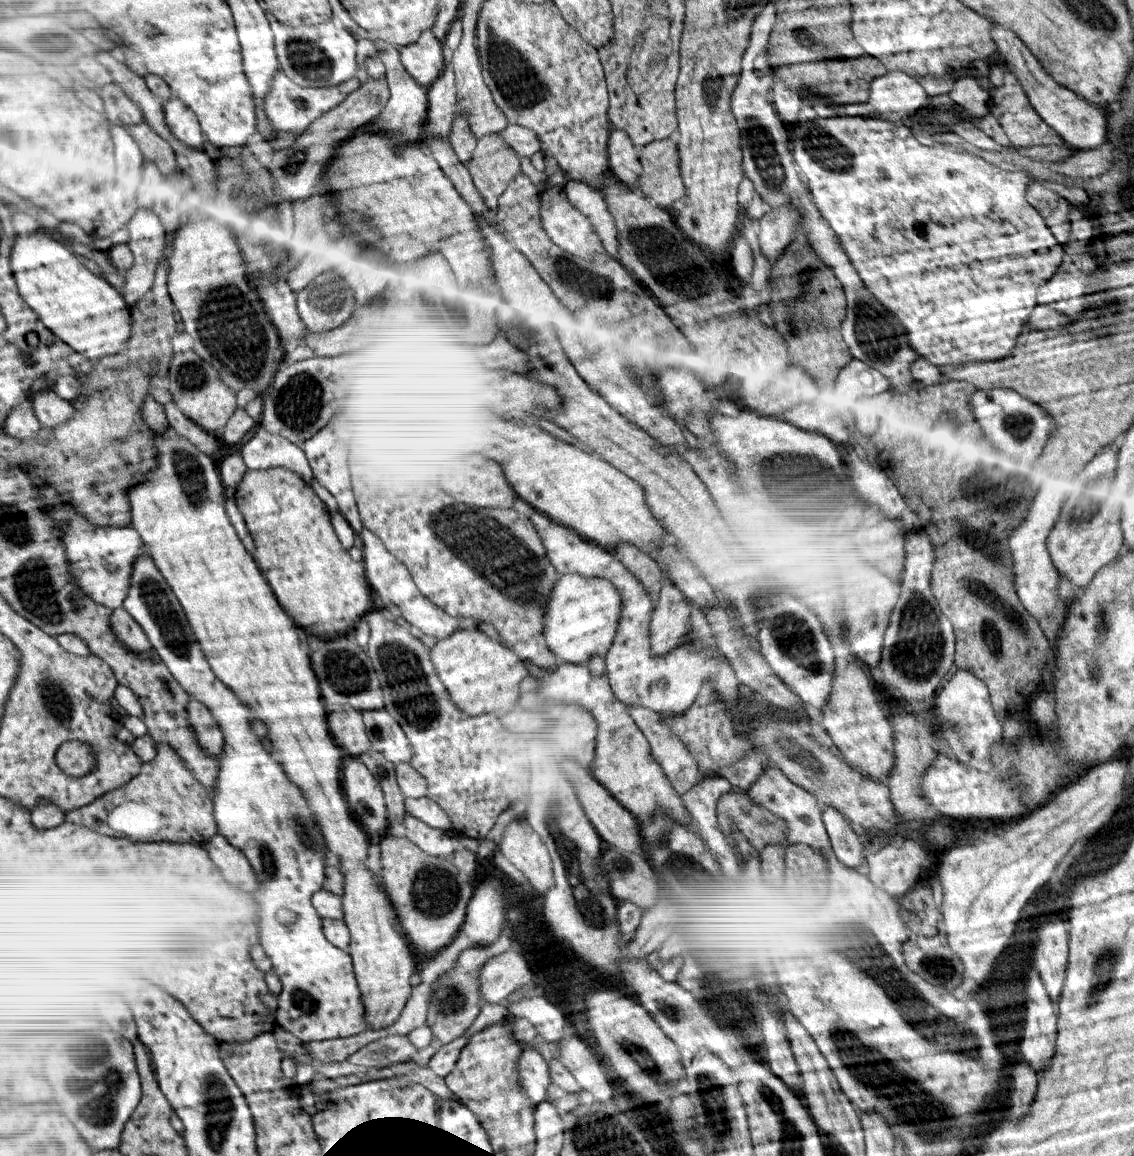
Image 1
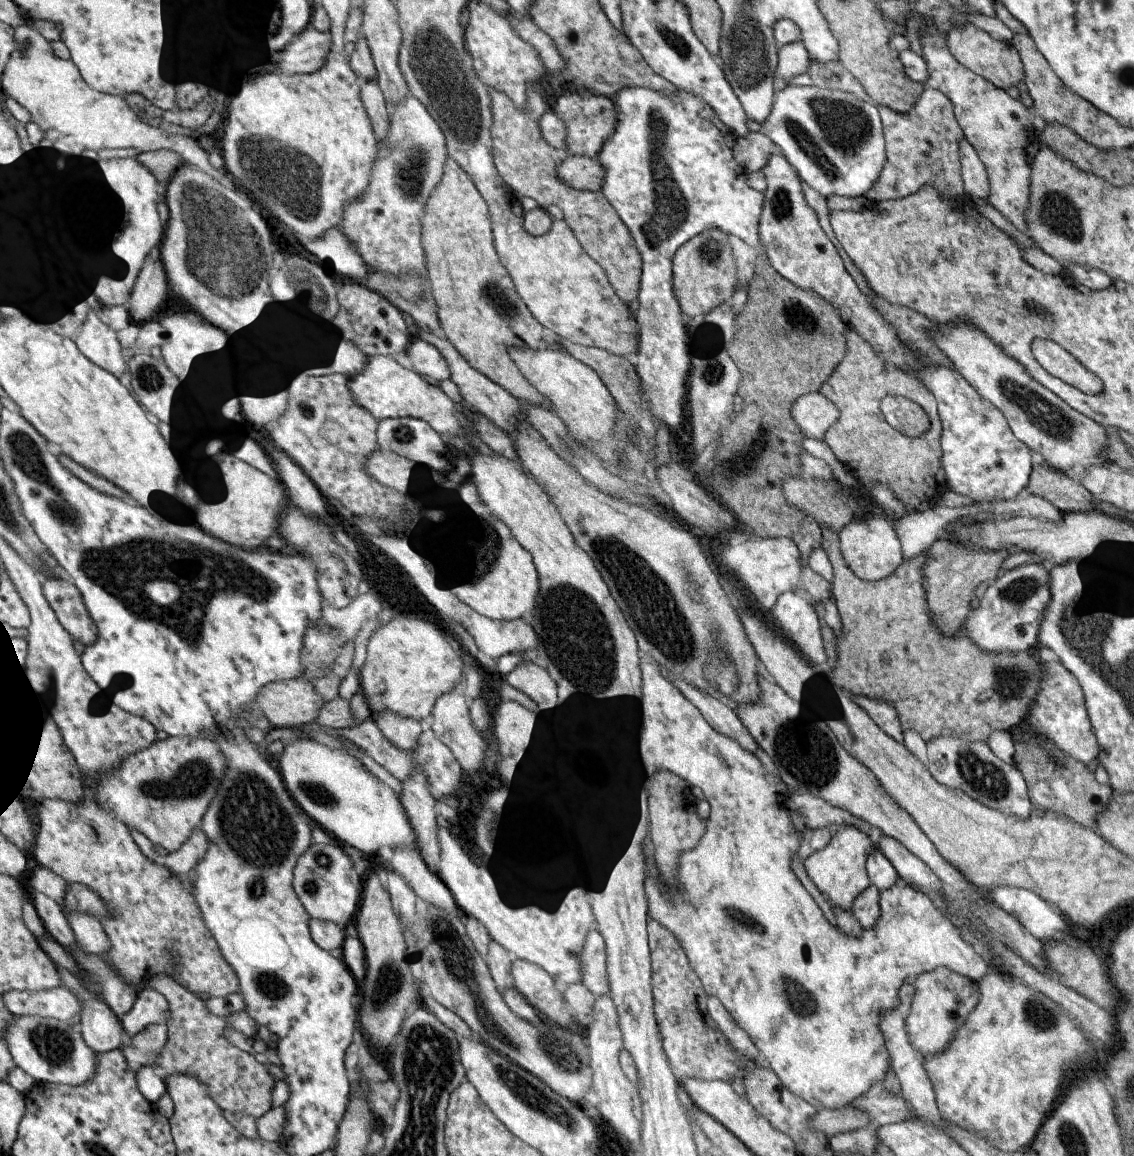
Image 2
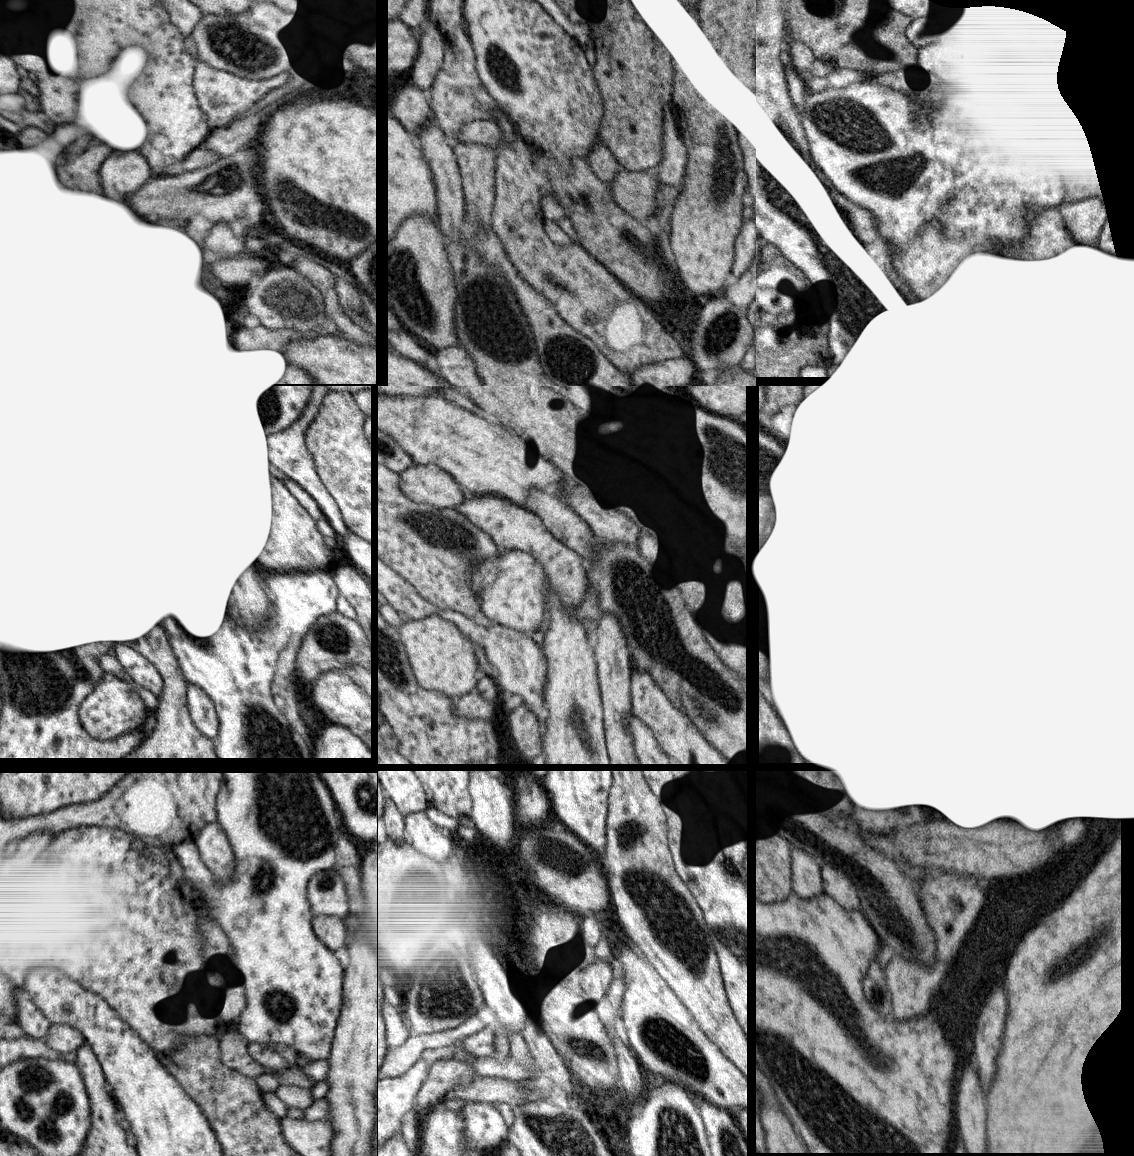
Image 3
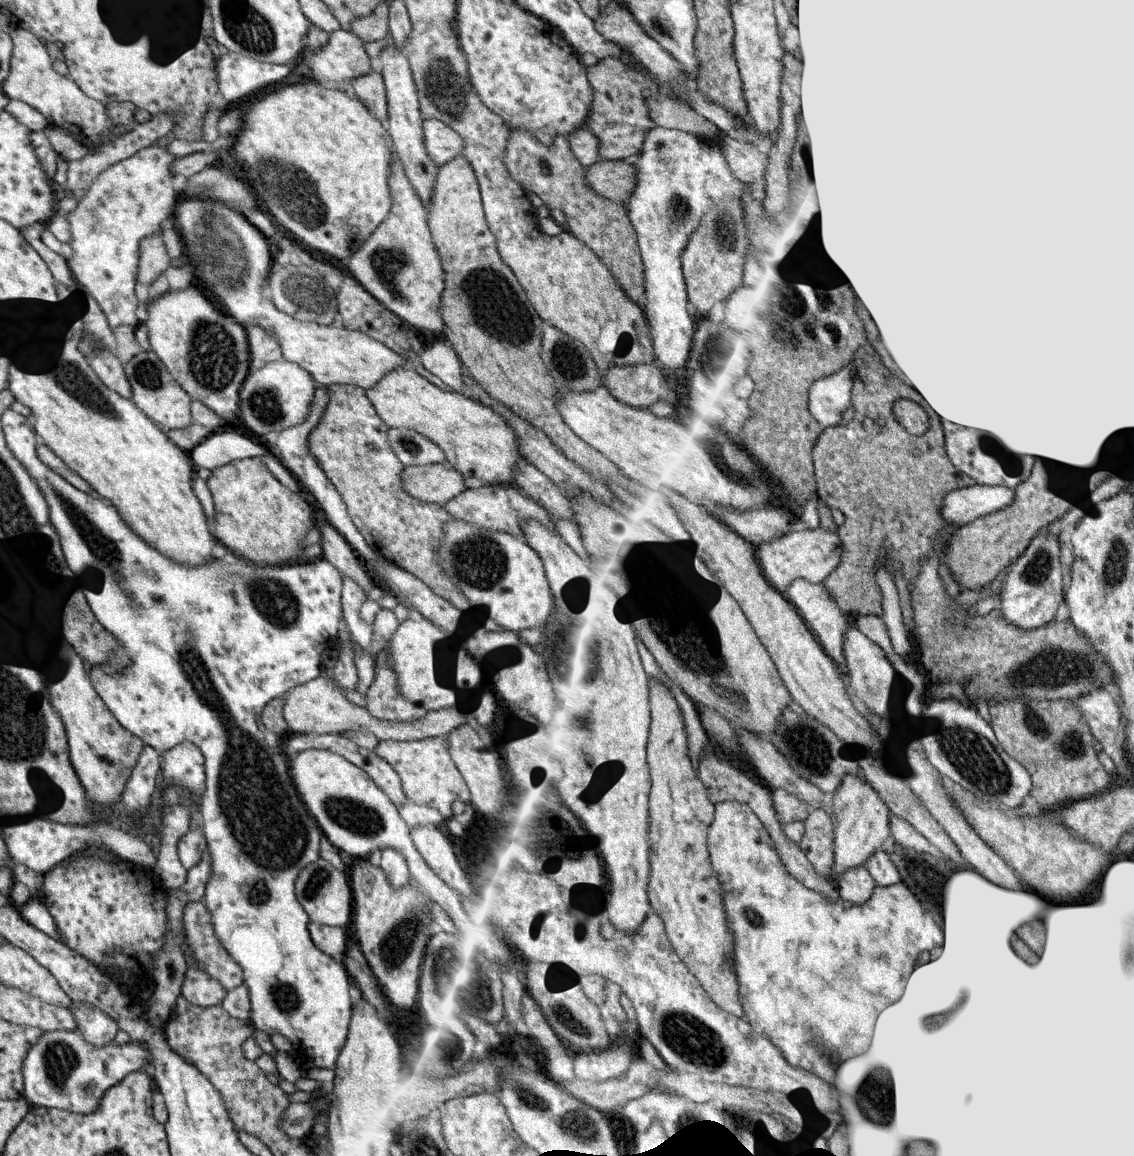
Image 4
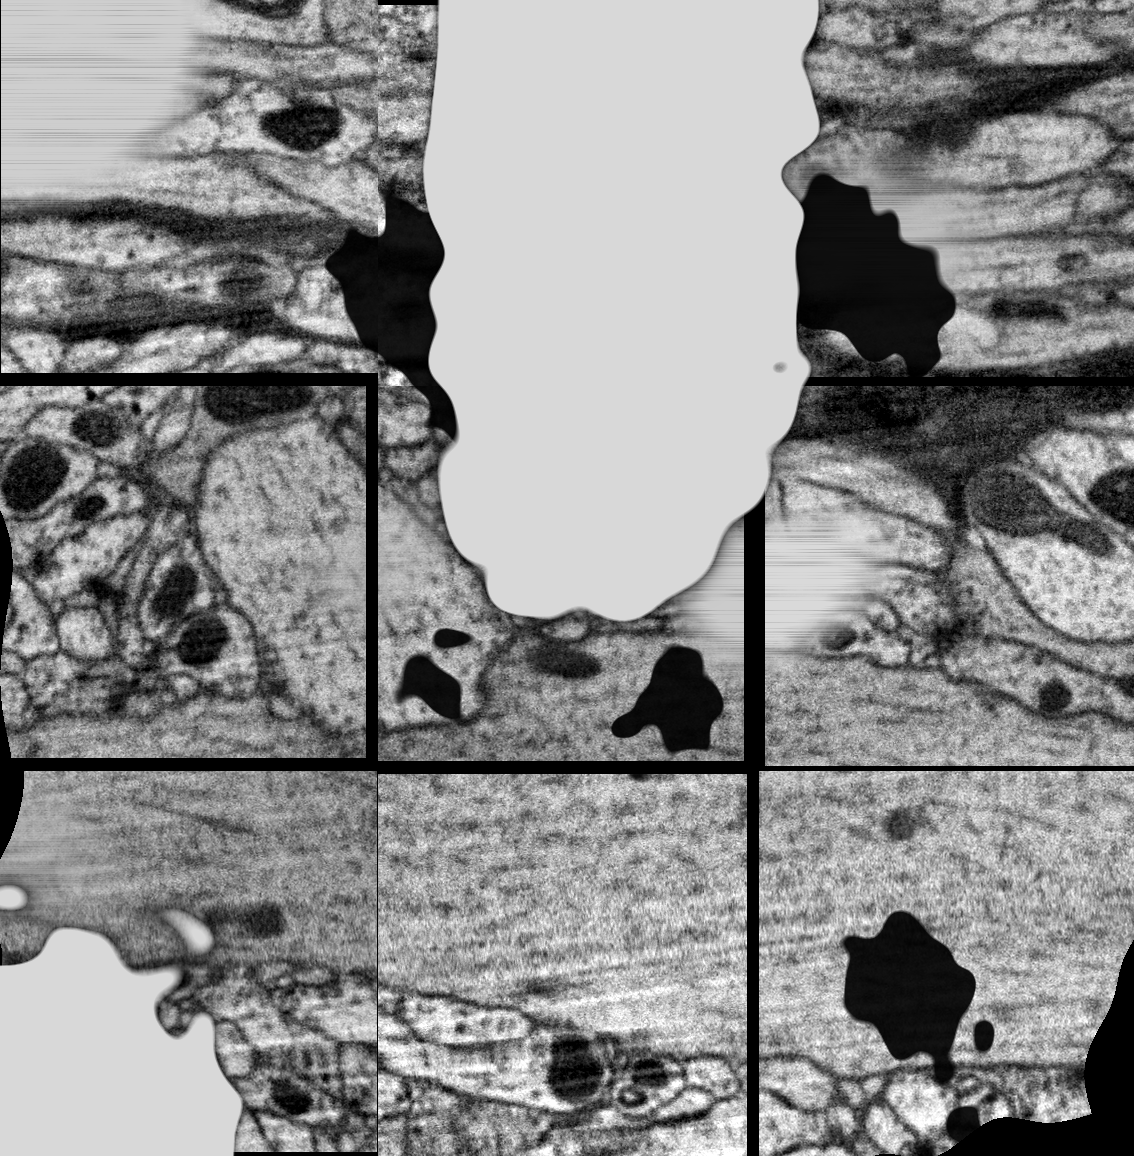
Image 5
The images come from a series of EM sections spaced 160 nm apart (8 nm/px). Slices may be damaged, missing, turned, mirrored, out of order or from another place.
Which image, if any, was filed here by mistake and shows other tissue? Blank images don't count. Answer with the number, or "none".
5

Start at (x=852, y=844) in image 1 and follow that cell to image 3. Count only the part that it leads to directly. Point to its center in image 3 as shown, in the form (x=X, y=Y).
(x=805, y=871)

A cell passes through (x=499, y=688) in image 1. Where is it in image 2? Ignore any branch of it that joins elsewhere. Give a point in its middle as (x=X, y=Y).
(x=407, y=664)

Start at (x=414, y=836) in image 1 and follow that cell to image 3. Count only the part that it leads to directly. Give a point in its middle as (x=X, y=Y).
(x=424, y=835)

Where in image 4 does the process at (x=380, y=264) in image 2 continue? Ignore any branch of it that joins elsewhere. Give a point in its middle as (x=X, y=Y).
(x=442, y=143)

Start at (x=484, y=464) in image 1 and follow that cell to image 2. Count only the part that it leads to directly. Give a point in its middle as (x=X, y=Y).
(x=398, y=473)

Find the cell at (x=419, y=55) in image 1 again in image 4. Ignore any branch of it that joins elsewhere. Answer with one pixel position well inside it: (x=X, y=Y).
(x=344, y=59)

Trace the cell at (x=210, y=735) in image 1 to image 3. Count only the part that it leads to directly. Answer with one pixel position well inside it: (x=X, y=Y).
(x=204, y=713)

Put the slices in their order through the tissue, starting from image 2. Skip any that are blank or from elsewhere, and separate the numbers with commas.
2, 4, 3, 1

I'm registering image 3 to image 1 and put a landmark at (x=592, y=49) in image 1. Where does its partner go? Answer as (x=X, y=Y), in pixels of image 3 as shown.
(x=590, y=62)

